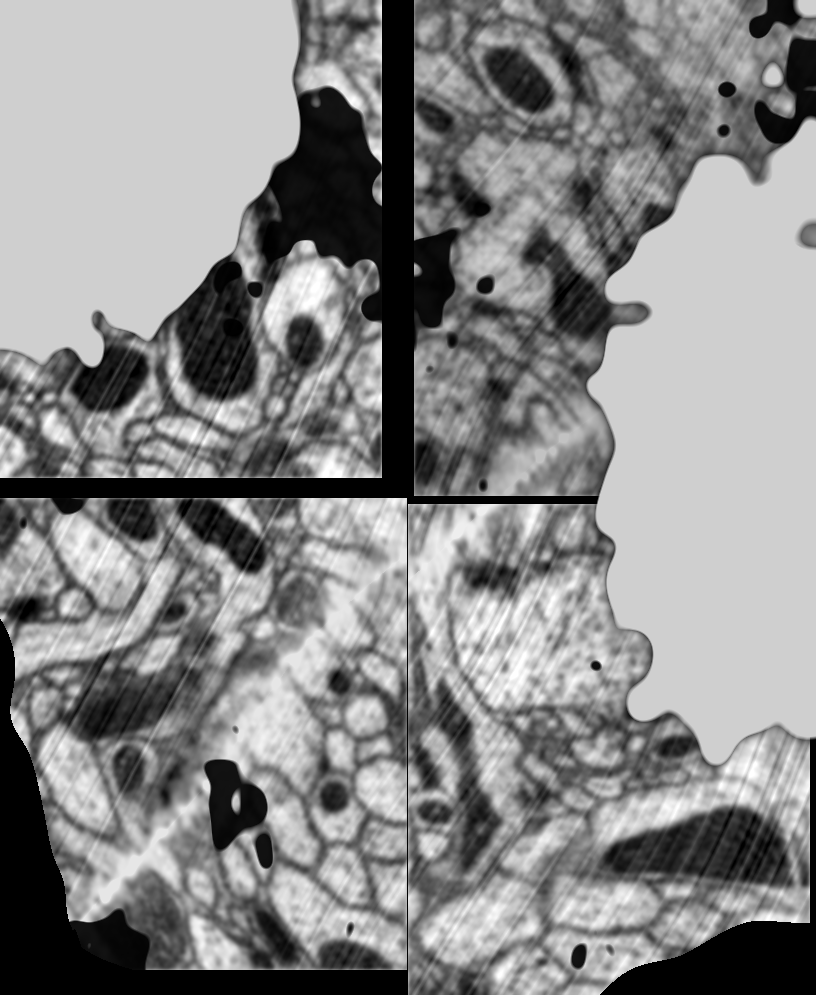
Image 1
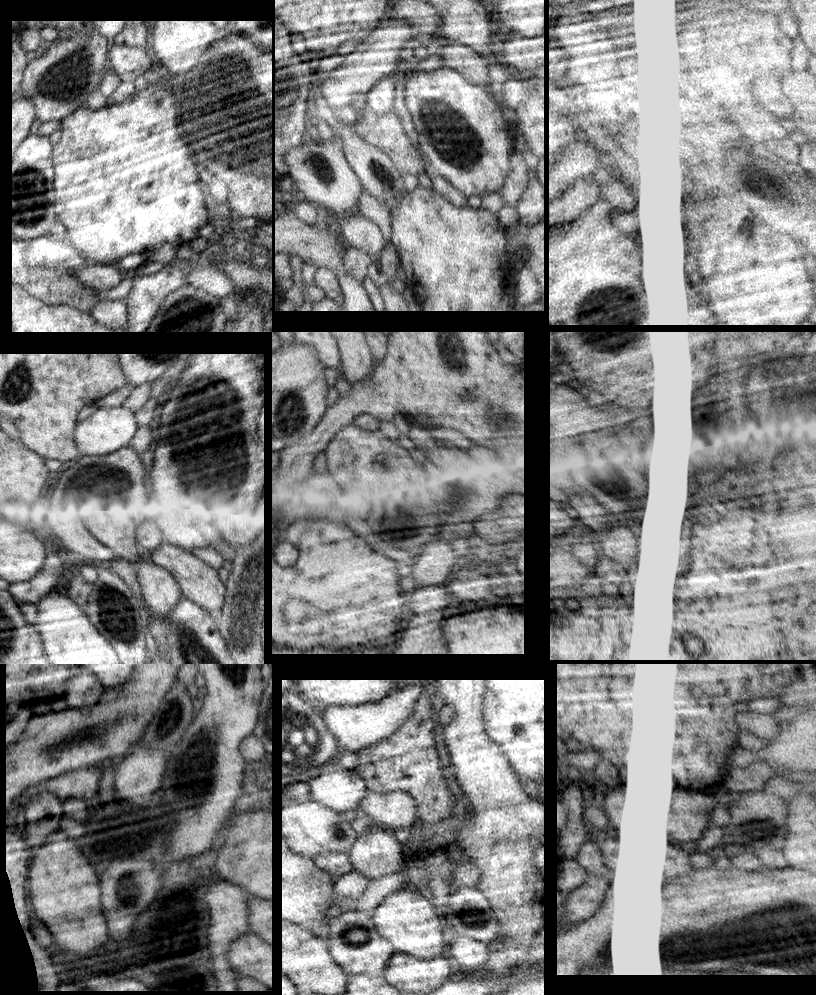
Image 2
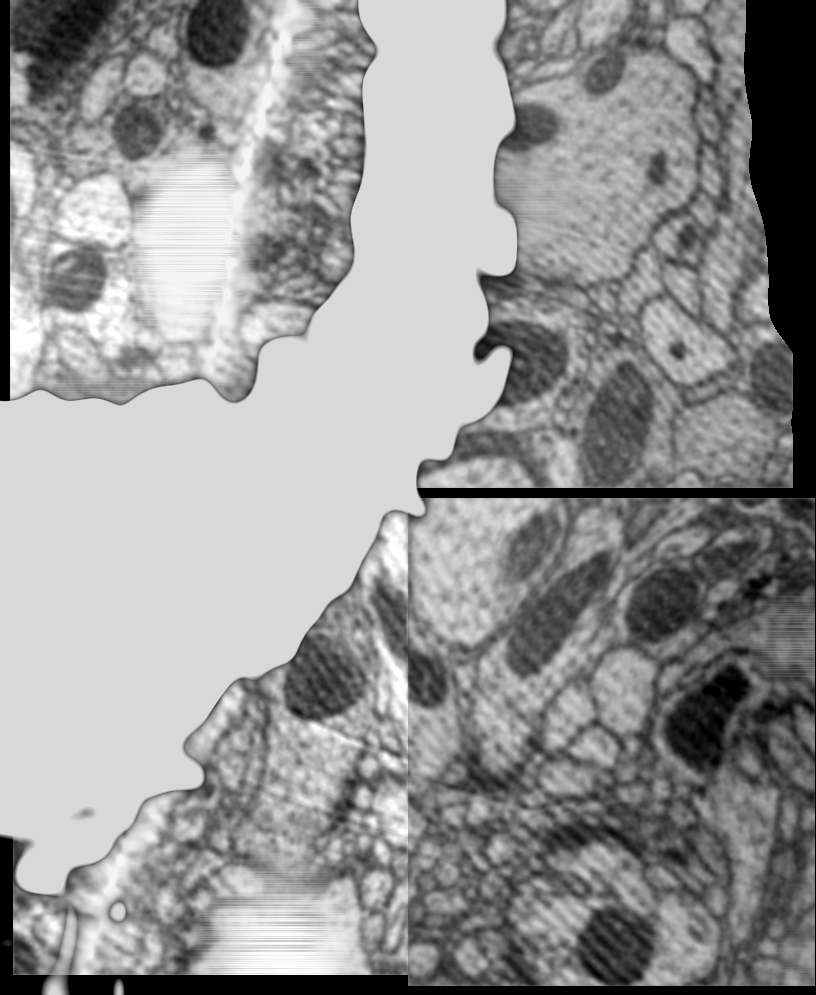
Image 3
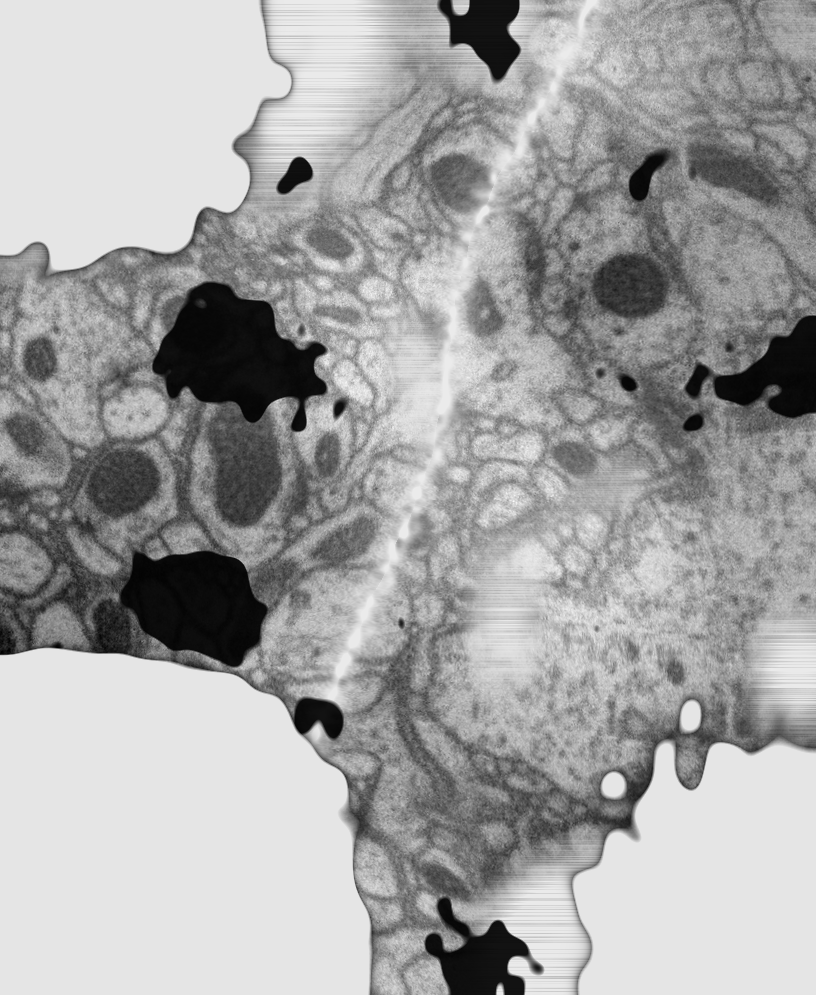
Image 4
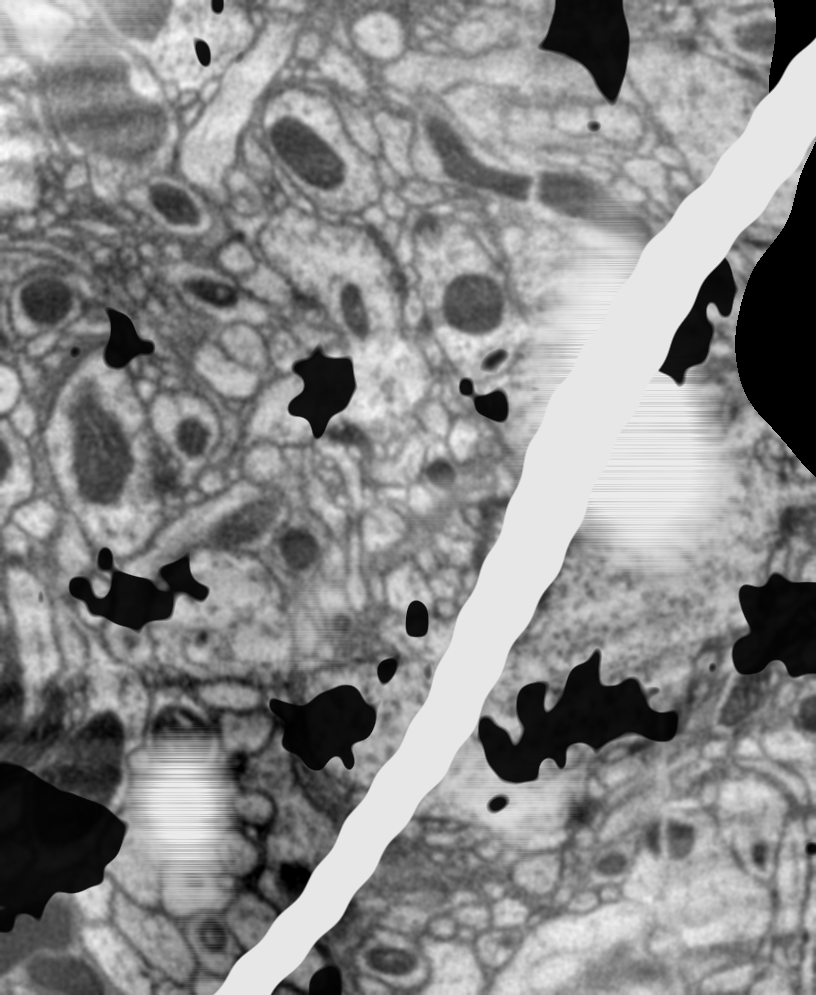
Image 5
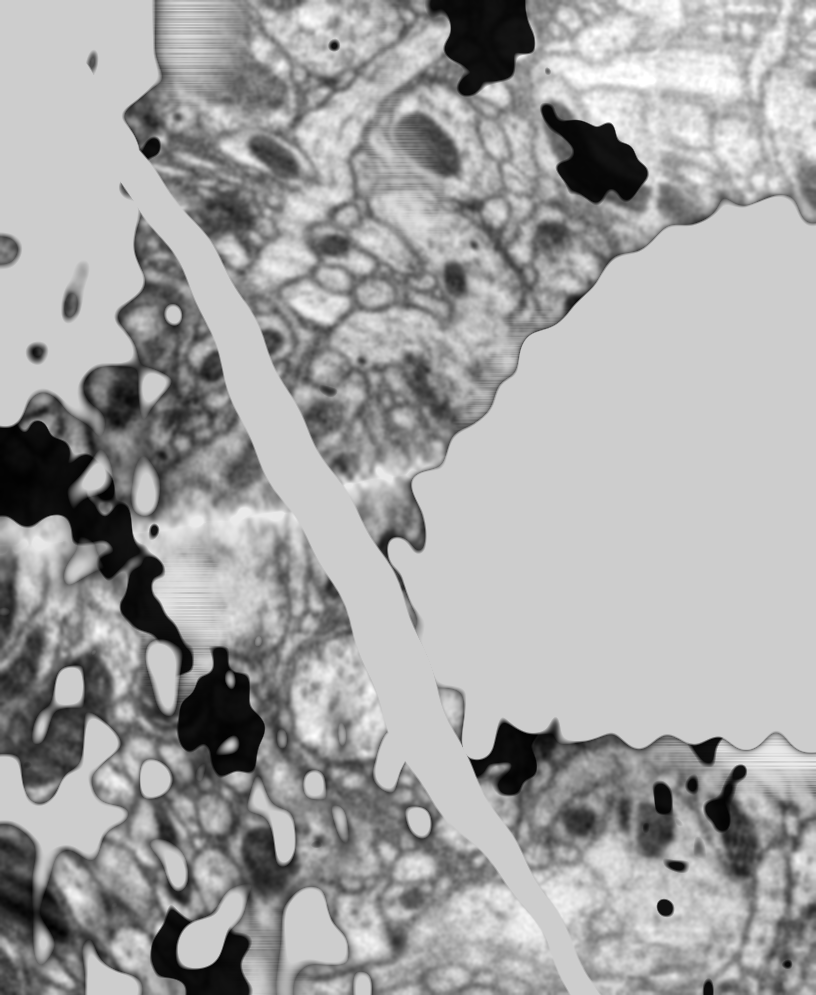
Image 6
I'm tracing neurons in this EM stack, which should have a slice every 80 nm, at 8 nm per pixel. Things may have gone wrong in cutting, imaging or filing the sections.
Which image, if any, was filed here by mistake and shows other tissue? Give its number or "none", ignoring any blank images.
3

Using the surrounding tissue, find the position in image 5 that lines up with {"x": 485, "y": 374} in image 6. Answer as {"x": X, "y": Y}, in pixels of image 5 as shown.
{"x": 388, "y": 399}

